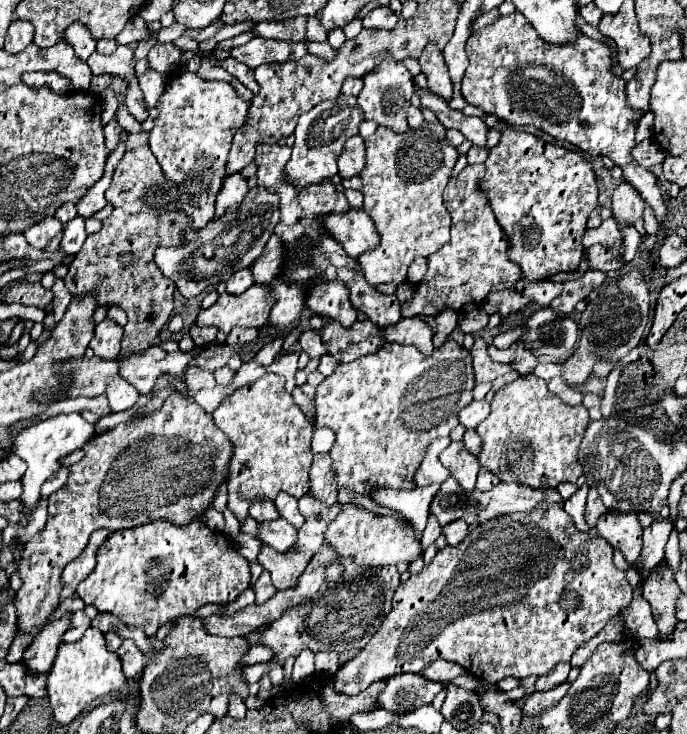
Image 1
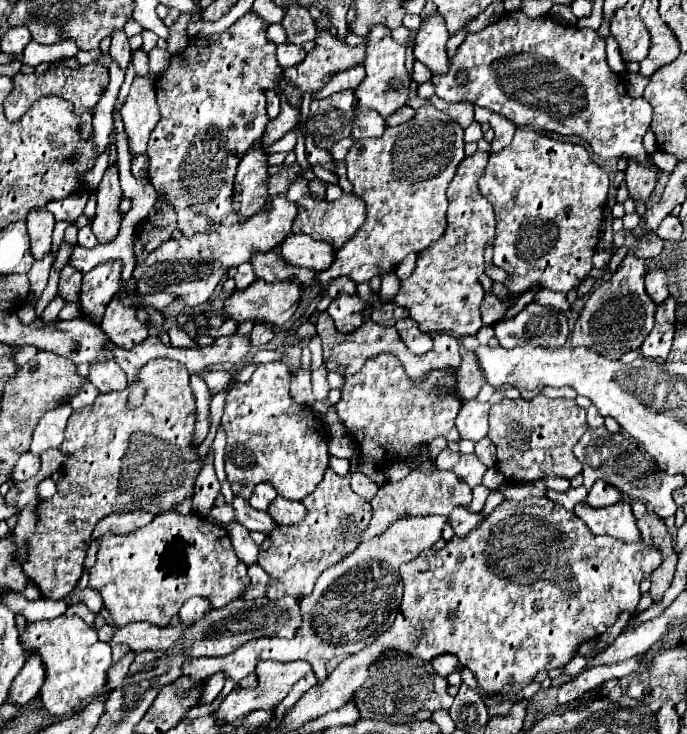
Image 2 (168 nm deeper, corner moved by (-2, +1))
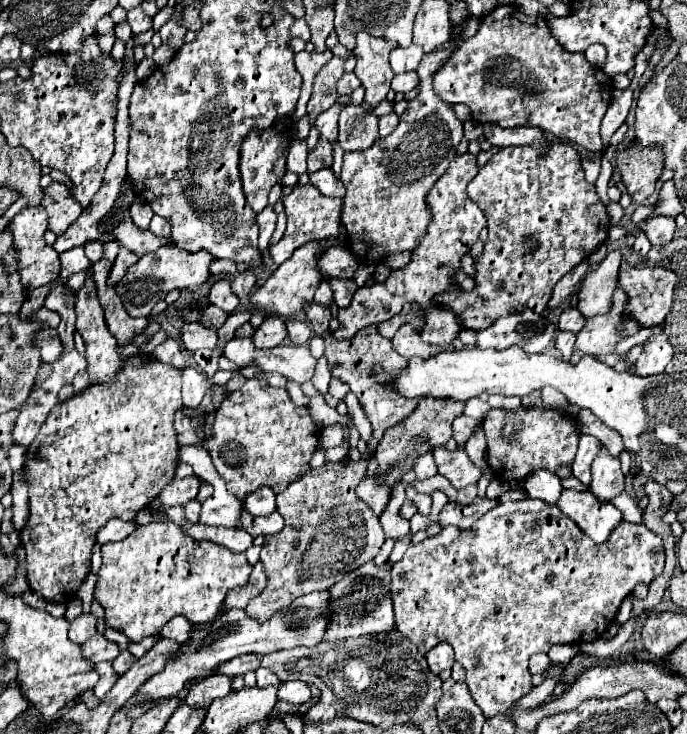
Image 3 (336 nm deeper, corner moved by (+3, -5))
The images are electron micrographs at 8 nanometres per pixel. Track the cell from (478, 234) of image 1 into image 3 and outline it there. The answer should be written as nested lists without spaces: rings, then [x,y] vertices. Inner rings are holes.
[[[470,153],[456,155],[456,159],[450,163],[450,169],[446,169],[440,181],[434,183],[434,187],[426,195],[426,203],[430,203],[430,213],[432,213],[430,229],[426,231],[418,247],[412,251],[410,263],[404,269],[390,271],[390,277],[384,283],[374,283],[372,287],[362,287],[354,293],[350,307],[340,309],[338,313],[340,327],[334,331],[336,339],[350,339],[366,325],[382,323],[392,315],[398,315],[406,301],[426,307],[426,327],[420,333],[426,343],[444,347],[456,339],[456,333],[460,331],[460,323],[456,315],[450,309],[436,305],[434,297],[456,287],[452,275],[460,269],[460,259],[478,241],[482,227],[486,227],[486,217],[482,209],[466,193],[466,185],[468,181],[474,179],[476,173],[478,173],[478,165],[474,155]]]

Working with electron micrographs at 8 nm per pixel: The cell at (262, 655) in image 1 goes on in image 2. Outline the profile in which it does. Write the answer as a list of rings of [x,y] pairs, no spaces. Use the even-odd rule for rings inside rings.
[[[211,675],[211,679],[207,679],[207,683],[205,683],[205,693],[203,693],[201,703],[203,705],[209,705],[221,693],[225,681],[227,681],[225,675]]]

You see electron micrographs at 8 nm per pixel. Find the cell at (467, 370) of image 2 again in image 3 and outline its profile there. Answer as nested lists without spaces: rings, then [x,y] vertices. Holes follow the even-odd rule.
[[[420,399],[418,407],[414,409],[414,413],[404,419],[402,423],[390,427],[386,431],[386,435],[382,437],[380,445],[378,445],[378,473],[376,477],[366,477],[358,489],[356,495],[376,513],[380,515],[382,509],[386,509],[386,501],[390,499],[390,489],[402,481],[402,477],[406,475],[408,469],[412,469],[412,465],[416,463],[416,457],[422,457],[426,453],[430,453],[434,447],[444,445],[450,437],[452,437],[452,421],[456,417],[460,417],[464,411],[464,403],[456,403],[450,399]]]

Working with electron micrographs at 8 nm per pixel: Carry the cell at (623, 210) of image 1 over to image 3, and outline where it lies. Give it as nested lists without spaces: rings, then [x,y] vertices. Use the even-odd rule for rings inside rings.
[[[630,143],[618,153],[616,169],[622,175],[622,183],[626,185],[632,203],[640,205],[654,193],[654,185],[664,169],[662,153],[658,153],[658,149],[646,149],[638,143]]]

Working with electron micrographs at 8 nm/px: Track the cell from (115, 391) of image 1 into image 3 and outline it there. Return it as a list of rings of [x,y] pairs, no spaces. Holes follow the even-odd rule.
[[[90,267],[86,269],[86,281],[84,281],[82,289],[76,293],[76,331],[82,335],[82,339],[86,343],[86,359],[88,359],[90,381],[92,383],[114,381],[120,367],[122,367],[122,359],[116,353],[116,341],[114,341],[112,333],[106,329],[104,313],[102,313],[102,307],[100,307],[98,297],[96,297],[96,285],[94,285],[94,275],[90,273]]]

